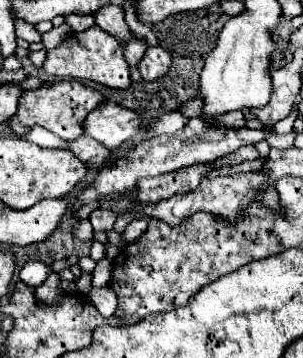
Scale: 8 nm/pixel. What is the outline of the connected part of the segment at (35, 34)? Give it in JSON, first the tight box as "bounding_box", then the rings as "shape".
{"bounding_box":[16,19,42,43],"shape":[[[16,19],[16,37],[24,39],[28,43],[34,43],[34,41],[42,39],[42,33],[36,29],[36,25],[26,23],[24,19]]]}

